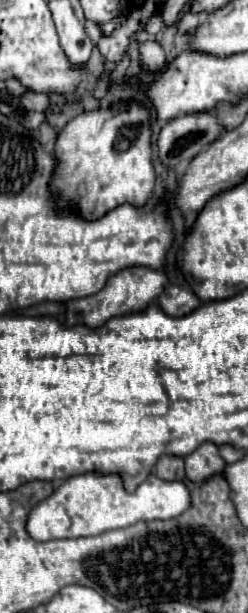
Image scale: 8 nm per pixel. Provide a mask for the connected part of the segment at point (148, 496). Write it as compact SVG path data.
M86 472L80 476L72 476L58 484L54 494L46 498L42 504L36 504L28 516L28 532L34 540L54 540L54 538L80 538L80 536L96 536L108 530L126 528L140 520L172 520L190 508L190 488L180 480L162 480L156 474L150 474L134 492L126 492L124 480L118 474L98 474Z

